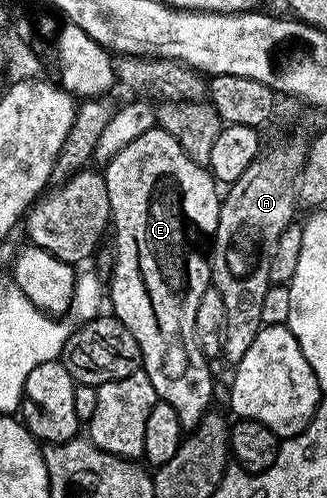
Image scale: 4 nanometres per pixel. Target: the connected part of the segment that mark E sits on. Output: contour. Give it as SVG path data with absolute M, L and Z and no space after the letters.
M154 128L150 132L142 132L142 136L138 136L138 140L126 144L126 148L122 148L122 152L118 152L118 156L111 158L103 167L102 173L112 213L110 230L111 233L116 233L116 259L112 262L112 290L110 286L111 313L122 324L126 324L126 328L130 328L134 340L138 340L138 348L142 348L142 360L144 361L142 370L148 375L150 384L154 384L157 399L170 404L170 408L174 408L174 412L178 412L179 423L182 424L186 432L193 430L202 416L209 413L211 406L208 405L212 402L212 374L208 371L210 362L196 343L194 316L198 313L198 300L202 300L202 292L206 292L206 288L212 280L212 267L206 251L209 249L212 235L218 228L218 216L222 201L221 191L216 191L218 183L211 173L205 167L194 164L194 160L190 160L190 156L186 156L186 152L182 152L182 144L178 144L178 140L174 140L174 136L170 136L159 128Z

